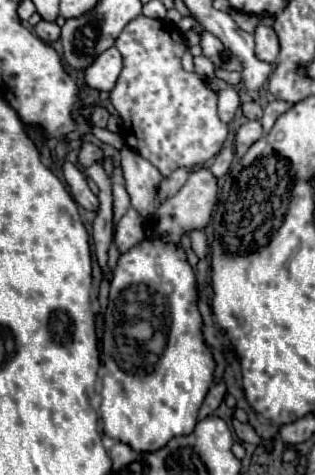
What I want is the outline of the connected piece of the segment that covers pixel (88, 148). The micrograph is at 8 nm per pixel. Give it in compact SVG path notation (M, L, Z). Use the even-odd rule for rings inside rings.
M83 143L81 151L79 151L79 163L83 167L89 167L89 165L93 165L97 161L103 161L103 159L105 159L105 155L103 155L101 147L97 147L93 143Z

